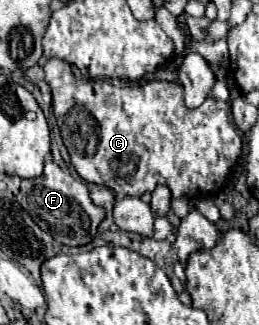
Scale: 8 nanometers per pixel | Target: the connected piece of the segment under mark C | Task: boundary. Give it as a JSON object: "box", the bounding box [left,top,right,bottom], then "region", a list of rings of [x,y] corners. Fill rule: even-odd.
{"box":[43,58,243,198],"region":[[[49,58],[43,70],[51,86],[57,124],[63,130],[63,144],[69,150],[71,164],[85,182],[107,186],[117,196],[141,196],[143,192],[153,192],[157,184],[165,184],[173,198],[195,198],[209,192],[215,194],[241,158],[243,140],[231,120],[229,102],[207,96],[199,108],[191,110],[185,106],[183,88],[177,82],[151,80],[139,88],[113,86],[107,80],[77,78],[71,66],[59,58]]]}

